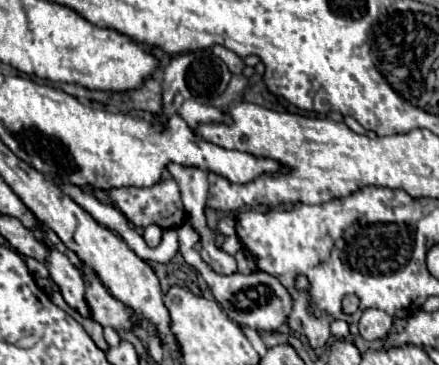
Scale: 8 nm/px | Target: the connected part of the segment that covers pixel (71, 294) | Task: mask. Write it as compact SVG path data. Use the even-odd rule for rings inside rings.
M49 249L49 275L59 285L65 301L85 319L91 319L91 309L85 299L85 283L79 269L59 251Z

